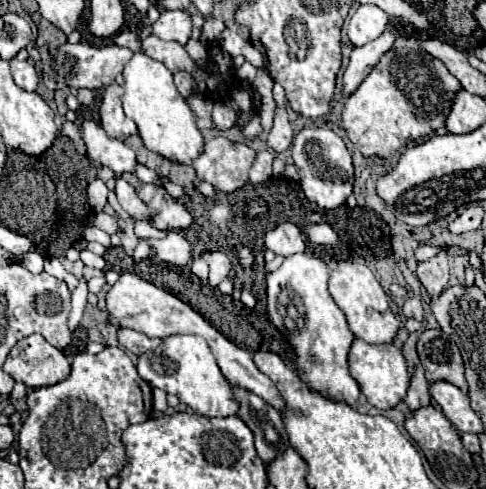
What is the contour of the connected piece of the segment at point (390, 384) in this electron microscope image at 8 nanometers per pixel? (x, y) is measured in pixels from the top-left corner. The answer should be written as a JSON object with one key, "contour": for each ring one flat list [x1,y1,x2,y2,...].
{"contour":[[354,340,350,348,348,364,350,364,352,378,358,382,362,394,372,406,388,410,404,400,410,384,410,374,400,348,396,348,394,344,368,344,362,340]]}

